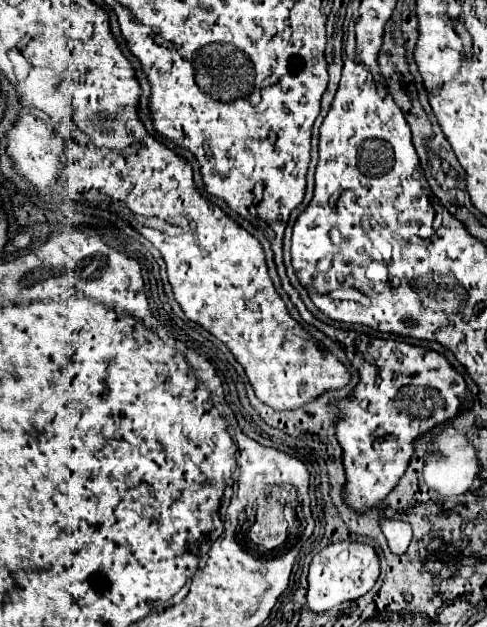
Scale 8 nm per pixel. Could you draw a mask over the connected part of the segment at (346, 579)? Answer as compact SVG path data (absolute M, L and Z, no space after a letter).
M340 541L324 547L310 563L308 573L308 605L316 611L332 609L344 601L352 601L368 593L380 575L380 561L372 545Z

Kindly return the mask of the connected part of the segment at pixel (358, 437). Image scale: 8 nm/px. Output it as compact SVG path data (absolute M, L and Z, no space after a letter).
M296 289L284 291L290 295L290 301L296 305L306 323L314 325L330 339L348 345L348 359L360 371L354 403L338 403L344 417L336 423L336 437L344 451L344 469L348 481L344 487L344 499L354 511L364 513L396 487L414 455L414 441L458 415L468 395L466 381L438 351L402 341L368 337L358 331L336 329L316 319L306 309Z

